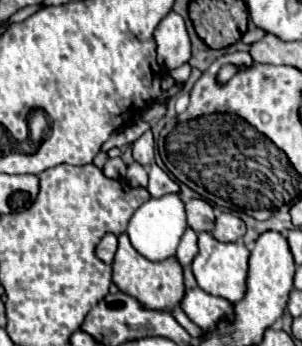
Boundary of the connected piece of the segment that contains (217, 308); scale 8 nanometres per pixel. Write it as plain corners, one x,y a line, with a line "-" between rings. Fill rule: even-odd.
201,288
187,290
187,294
181,302
181,308
201,330
215,330
219,320
233,322
233,318
235,318
235,310
229,300
211,296
207,292
203,292

